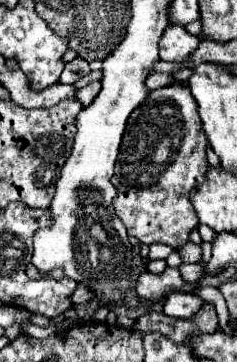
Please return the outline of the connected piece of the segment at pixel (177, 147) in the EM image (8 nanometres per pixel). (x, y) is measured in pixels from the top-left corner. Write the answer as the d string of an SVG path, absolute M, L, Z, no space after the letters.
M174 79L172 85L148 93L146 101L138 109L134 109L134 113L128 119L114 177L112 177L112 183L118 189L114 197L114 209L116 215L122 219L122 223L126 225L128 235L136 237L140 243L146 245L166 243L174 249L186 245L190 231L198 227L198 217L190 203L190 193L194 187L206 181L206 171L208 171L206 147L208 147L208 139L198 117L198 105L188 85Z

